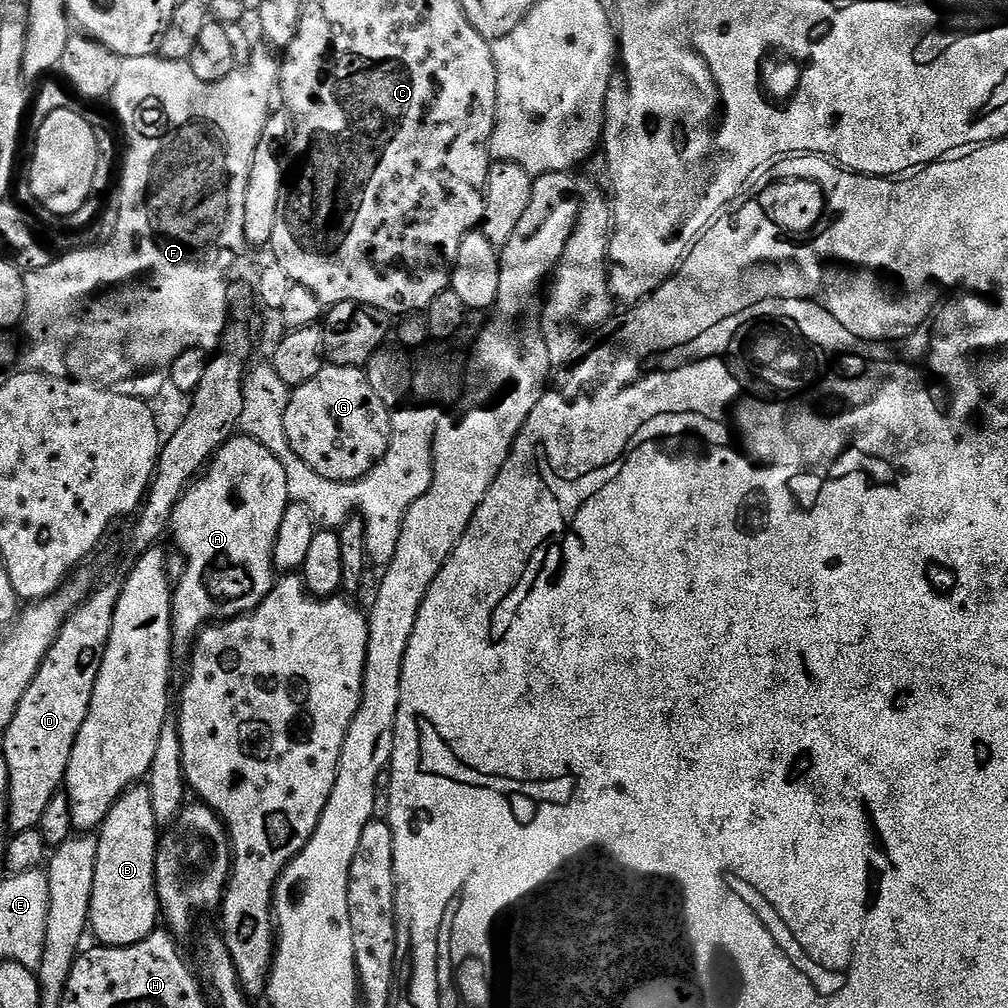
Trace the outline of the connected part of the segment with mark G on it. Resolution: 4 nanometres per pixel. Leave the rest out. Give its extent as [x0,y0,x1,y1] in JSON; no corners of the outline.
[285,366,391,481]

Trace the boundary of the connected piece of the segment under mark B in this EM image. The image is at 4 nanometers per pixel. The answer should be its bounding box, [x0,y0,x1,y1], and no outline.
[88,786,161,948]

